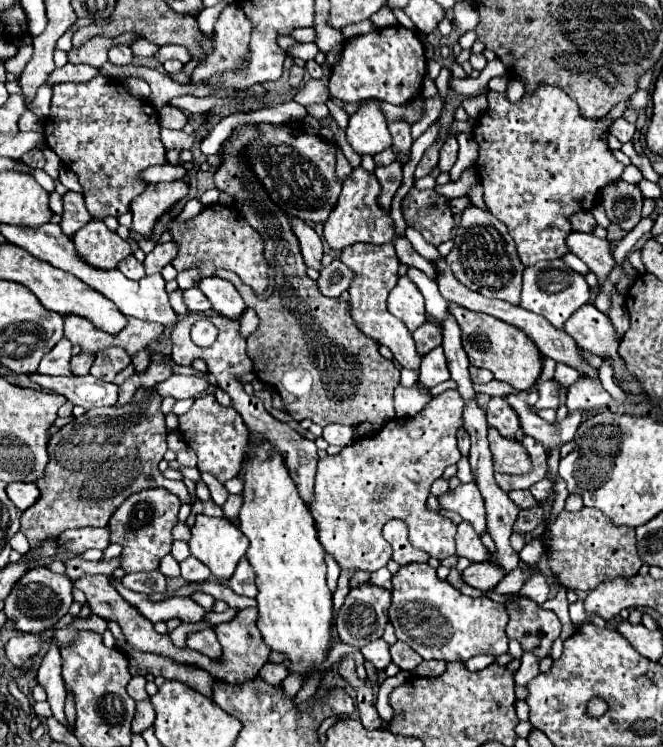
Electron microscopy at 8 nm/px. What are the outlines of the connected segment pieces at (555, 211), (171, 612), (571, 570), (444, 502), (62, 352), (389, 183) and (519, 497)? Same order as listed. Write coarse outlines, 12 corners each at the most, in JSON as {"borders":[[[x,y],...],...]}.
{"borders":[[[554,85],[478,117],[484,203],[524,265],[624,165]],[[110,583],[150,623],[204,621],[208,613],[188,597],[156,603],[144,593]],[[592,507],[546,527],[552,575],[588,593],[638,575],[634,529]],[[462,483],[440,499],[442,509],[456,511],[486,531],[486,509],[478,485]],[[64,337],[44,355],[38,371],[72,377],[72,343]],[[398,161],[376,167],[382,185],[380,205],[390,209],[392,195],[402,183],[402,165]],[[508,491],[520,509],[538,505],[530,491]]]}

